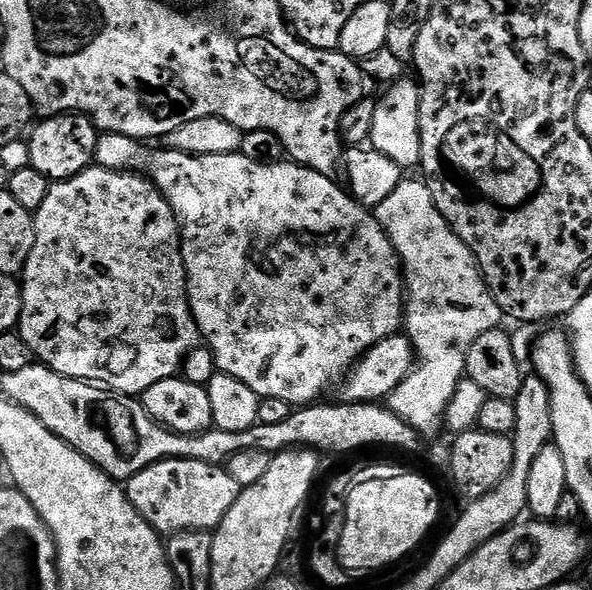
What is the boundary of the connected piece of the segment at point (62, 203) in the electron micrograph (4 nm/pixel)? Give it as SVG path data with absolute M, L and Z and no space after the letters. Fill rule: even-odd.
M90 166L70 180L59 180L49 185L47 199L33 217L35 242L27 258L20 277L21 322L19 331L23 342L31 346L34 357L51 370L67 378L88 380L104 386L110 392L120 392L122 396L140 397L155 382L171 378L182 371L185 359L199 344L197 323L189 305L189 279L185 273L185 263L181 253L181 229L167 198L153 183L150 177L136 172L117 172L113 168Z

